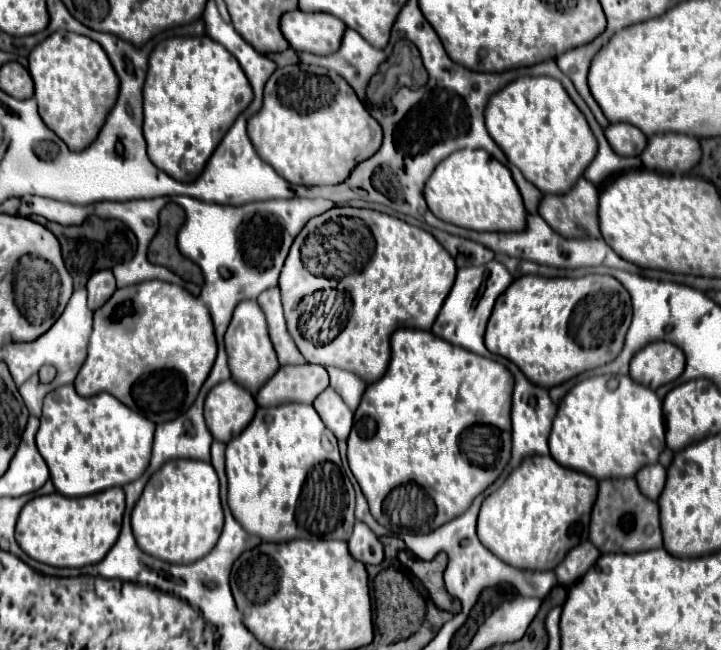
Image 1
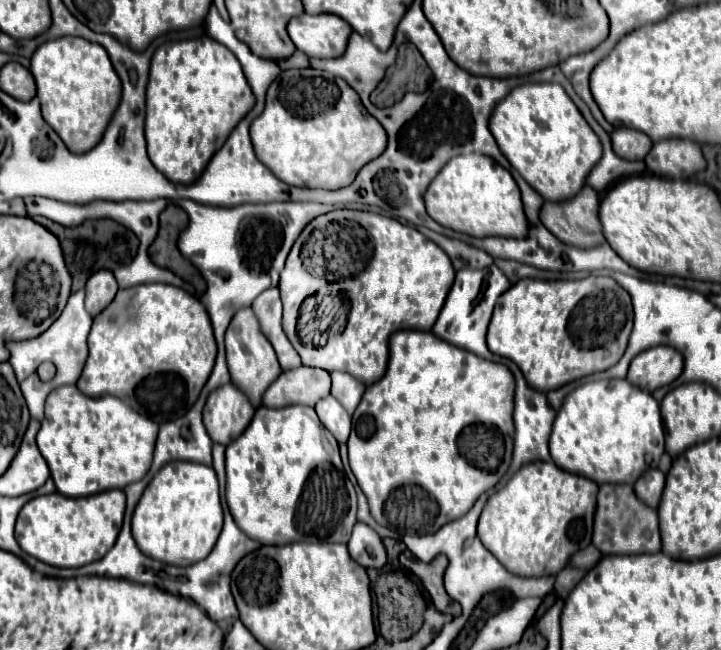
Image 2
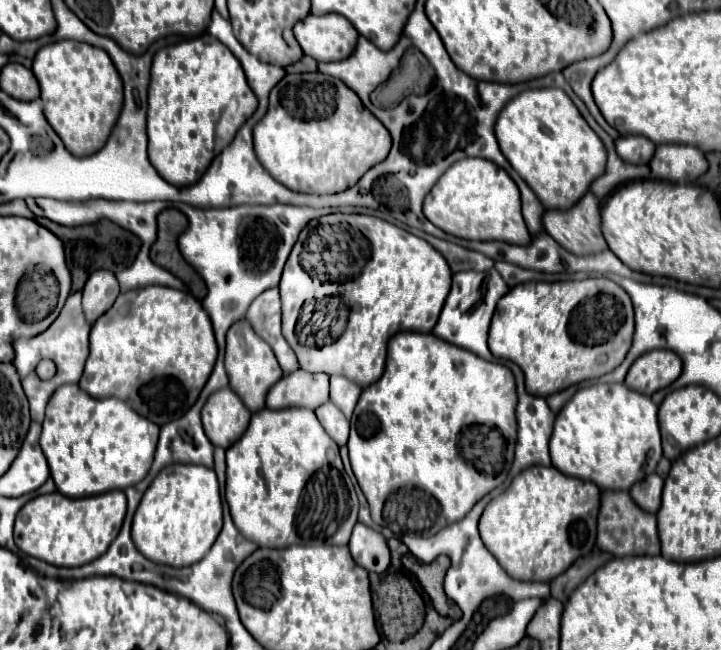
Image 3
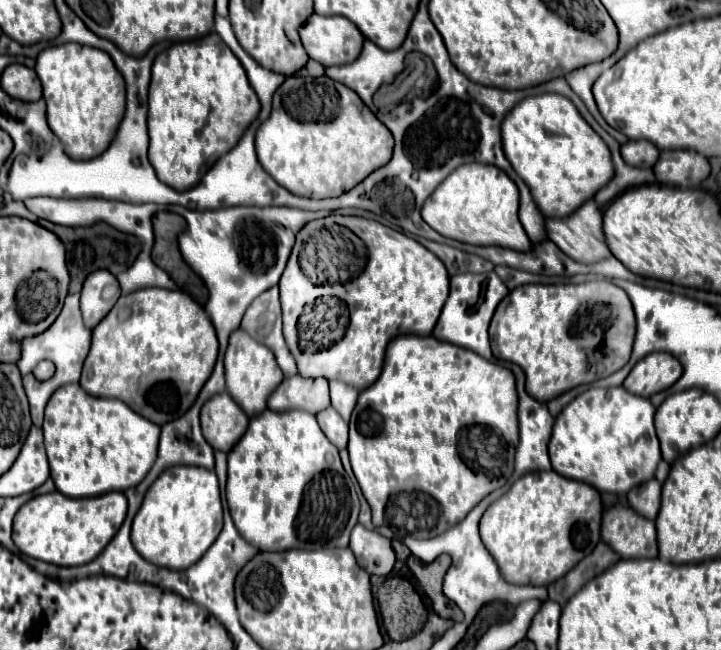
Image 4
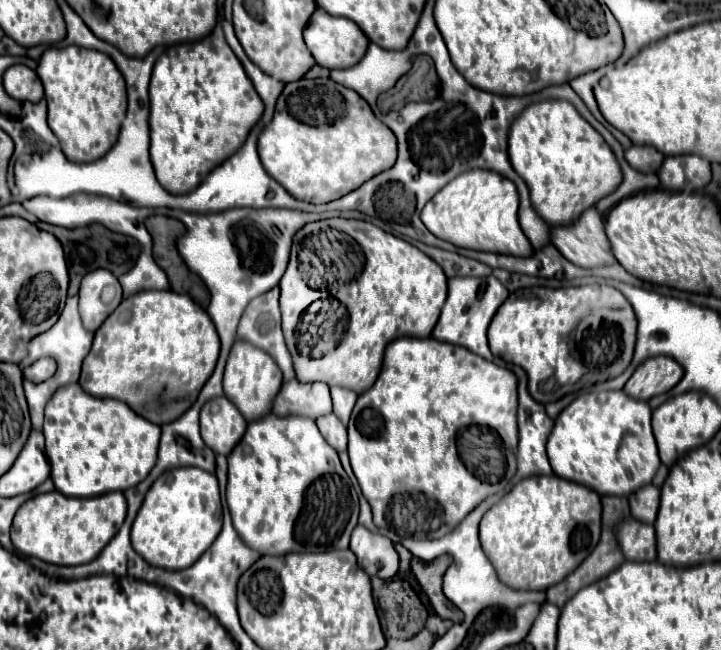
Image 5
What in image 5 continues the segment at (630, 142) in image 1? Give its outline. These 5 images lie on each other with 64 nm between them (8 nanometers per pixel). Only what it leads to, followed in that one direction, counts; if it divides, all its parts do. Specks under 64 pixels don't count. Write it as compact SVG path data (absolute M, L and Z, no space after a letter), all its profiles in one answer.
M636 144L630 146L624 156L630 162L630 166L640 172L656 172L660 162L664 160L664 154L658 152L654 146L636 146Z

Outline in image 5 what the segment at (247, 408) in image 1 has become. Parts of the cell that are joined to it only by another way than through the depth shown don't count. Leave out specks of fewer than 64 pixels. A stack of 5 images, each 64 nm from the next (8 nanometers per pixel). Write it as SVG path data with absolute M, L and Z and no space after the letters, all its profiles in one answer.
M226 396L212 398L202 406L200 432L206 446L216 454L228 456L244 436L246 426L244 416Z

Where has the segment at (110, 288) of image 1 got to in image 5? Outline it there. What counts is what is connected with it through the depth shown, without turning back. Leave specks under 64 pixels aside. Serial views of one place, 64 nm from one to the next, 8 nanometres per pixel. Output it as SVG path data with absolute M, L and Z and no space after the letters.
M94 270L82 278L80 286L80 316L86 330L94 332L108 314L120 304L122 288L108 270Z

